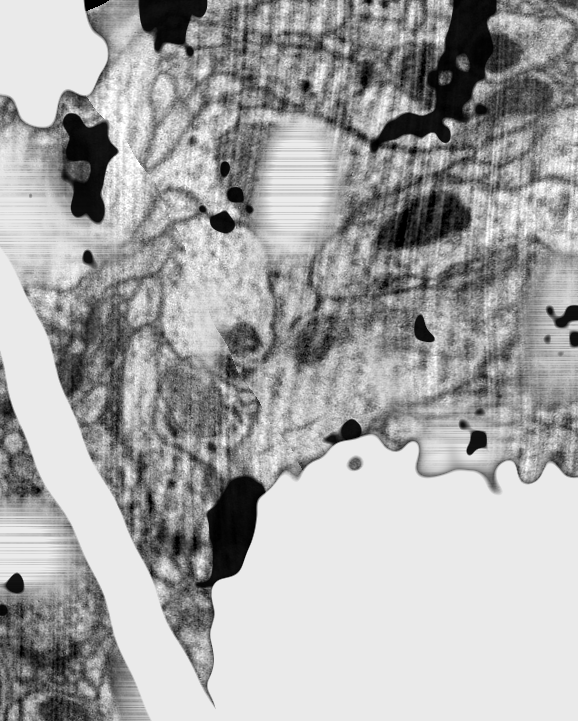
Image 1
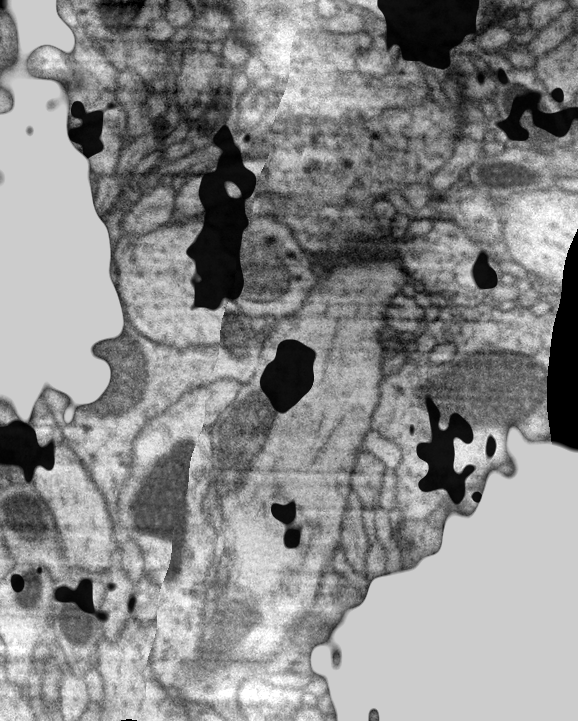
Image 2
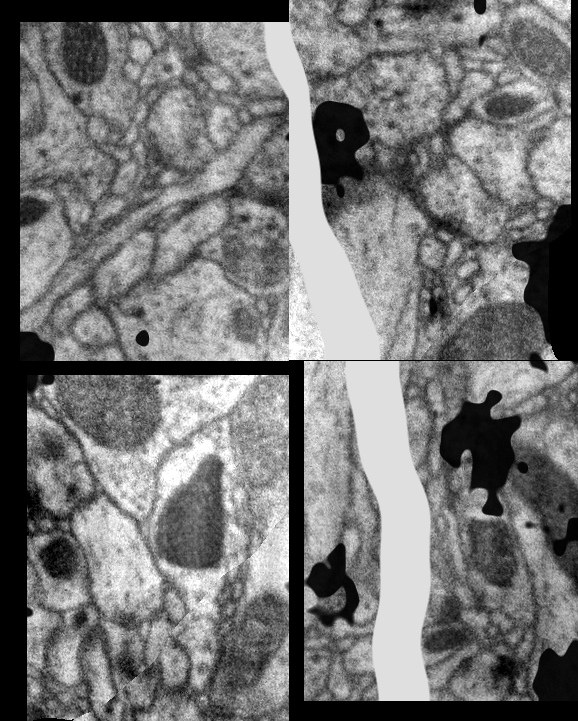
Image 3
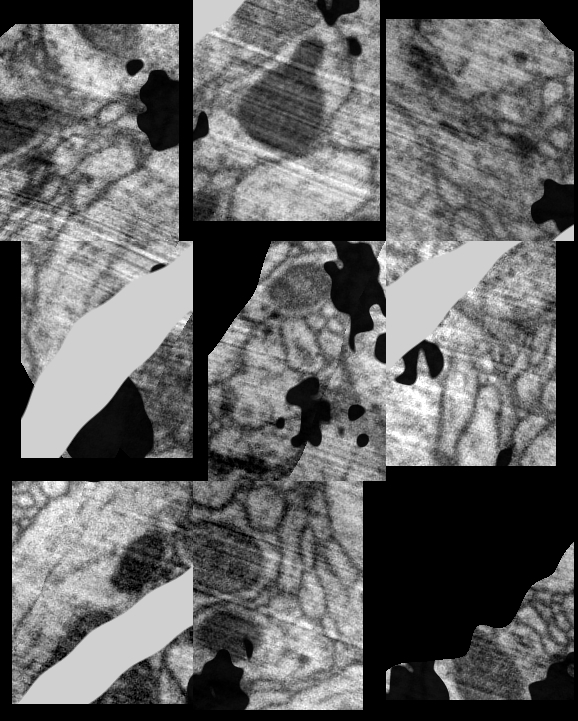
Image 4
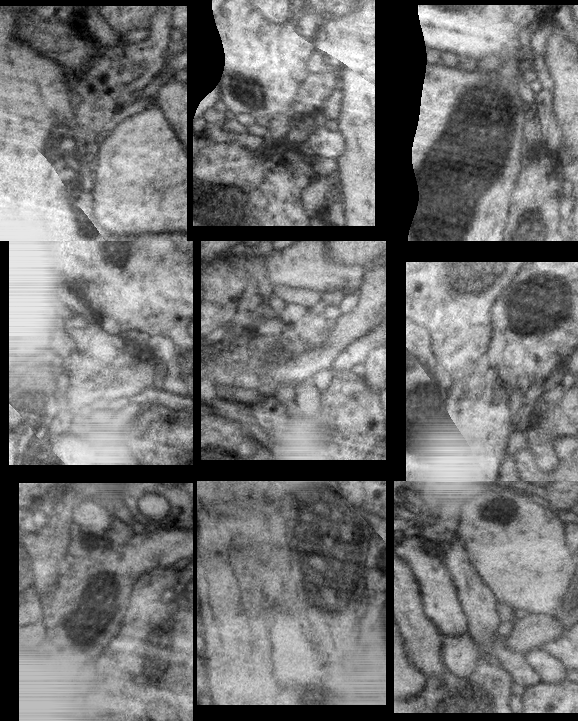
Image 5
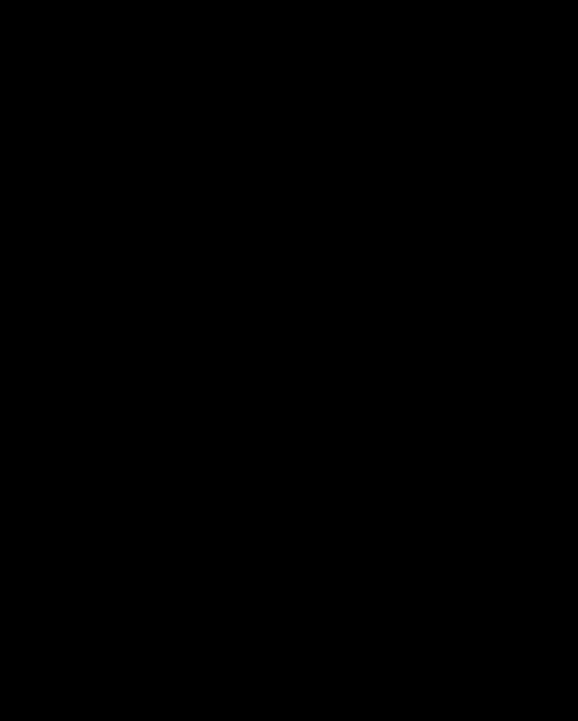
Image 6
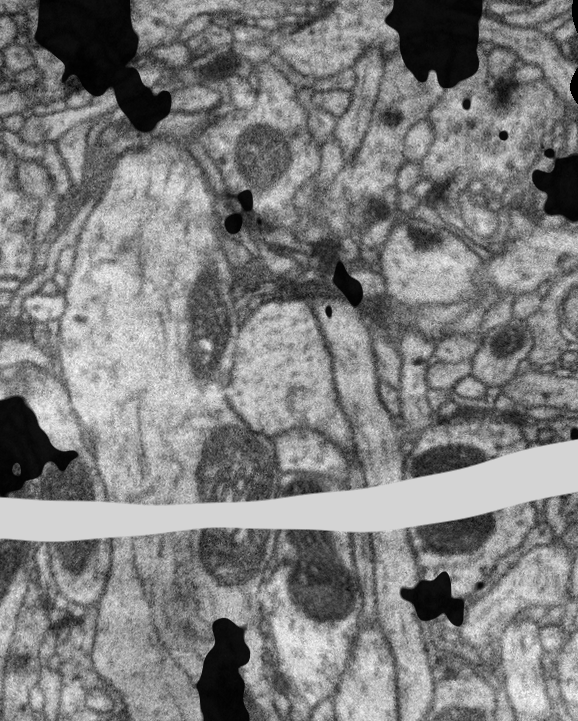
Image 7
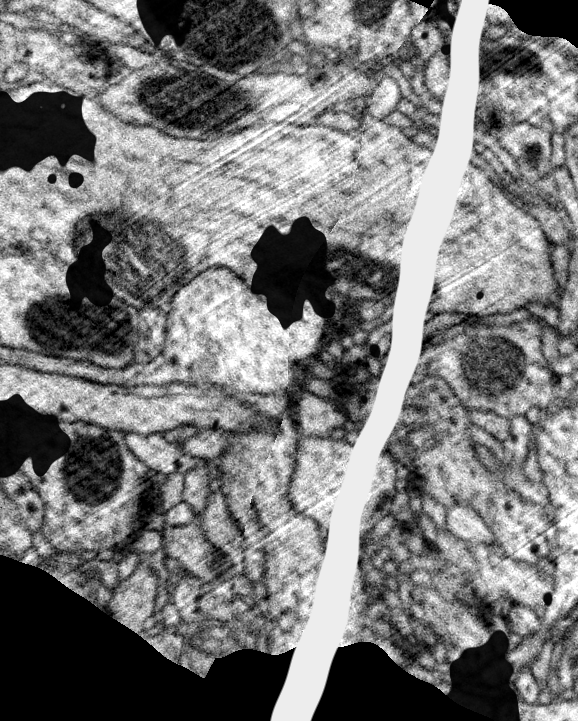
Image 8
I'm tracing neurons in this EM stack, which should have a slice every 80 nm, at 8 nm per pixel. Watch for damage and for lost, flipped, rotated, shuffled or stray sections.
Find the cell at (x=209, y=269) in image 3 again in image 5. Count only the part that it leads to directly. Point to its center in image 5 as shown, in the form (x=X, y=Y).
(x=145, y=183)

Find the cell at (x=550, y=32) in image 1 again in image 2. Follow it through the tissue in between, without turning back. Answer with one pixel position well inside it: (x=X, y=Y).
(x=20, y=609)

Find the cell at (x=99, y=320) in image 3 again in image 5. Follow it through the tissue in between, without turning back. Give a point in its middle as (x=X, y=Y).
(x=460, y=656)

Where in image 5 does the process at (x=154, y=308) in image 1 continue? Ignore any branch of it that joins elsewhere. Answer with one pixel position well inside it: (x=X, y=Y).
(x=440, y=601)

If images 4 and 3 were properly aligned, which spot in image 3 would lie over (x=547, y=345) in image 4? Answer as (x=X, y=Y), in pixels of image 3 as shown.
(x=127, y=160)

